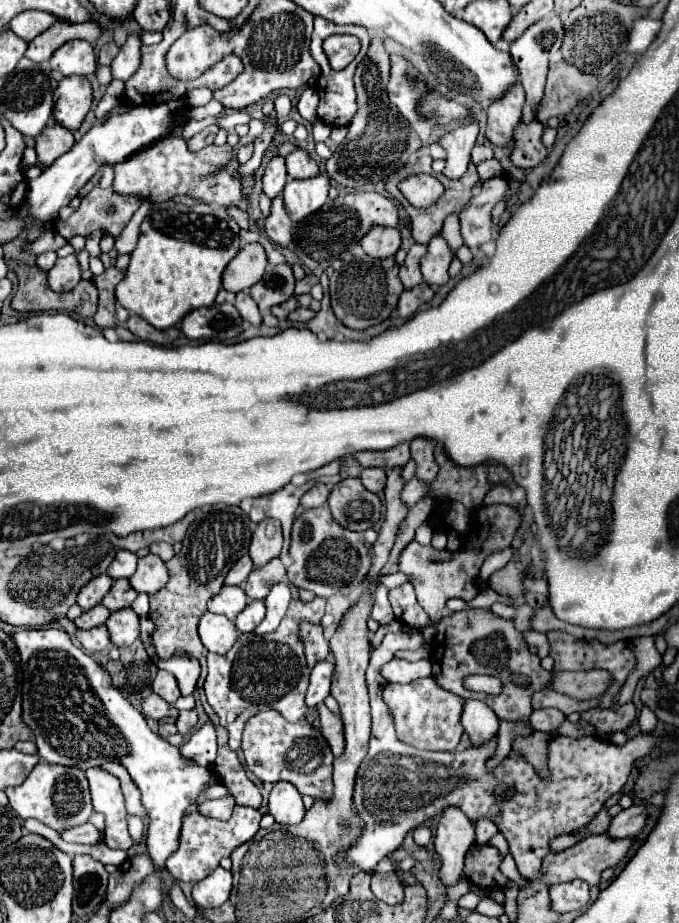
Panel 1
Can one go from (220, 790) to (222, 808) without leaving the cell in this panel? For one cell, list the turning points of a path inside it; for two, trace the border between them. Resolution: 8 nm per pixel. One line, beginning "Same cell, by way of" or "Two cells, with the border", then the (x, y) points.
Two cells, with the border (196, 807), (203, 804), (203, 802), (207, 802), (207, 800), (218, 800), (219, 798), (231, 795)

